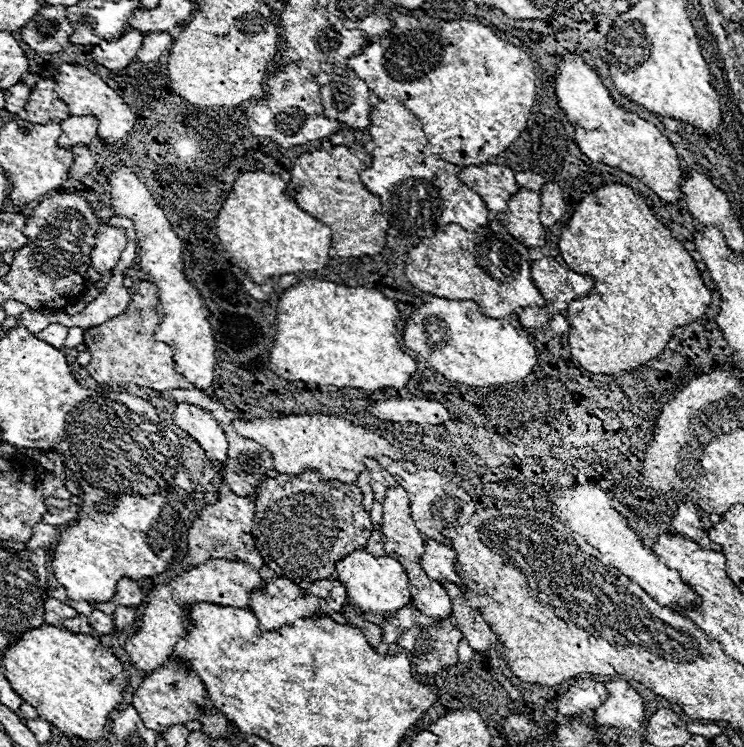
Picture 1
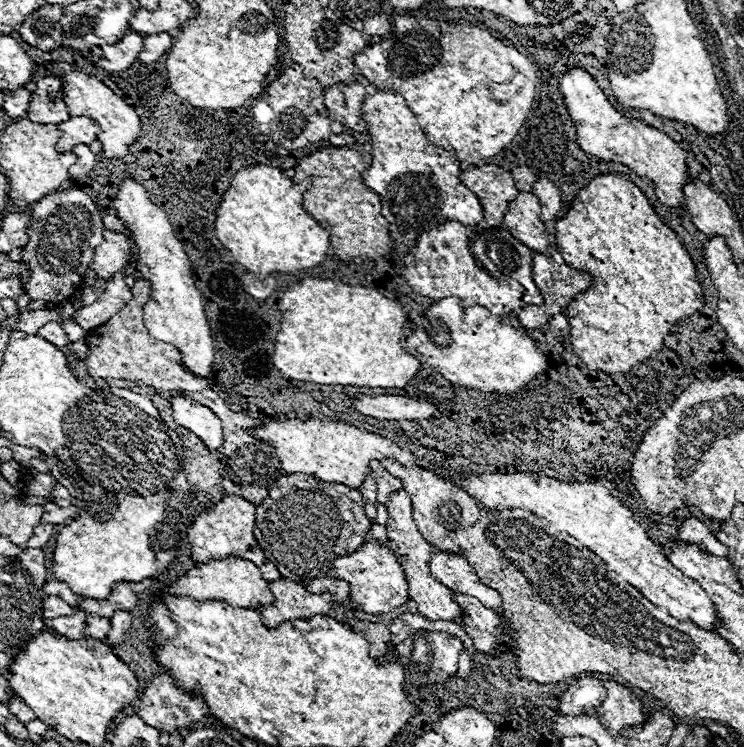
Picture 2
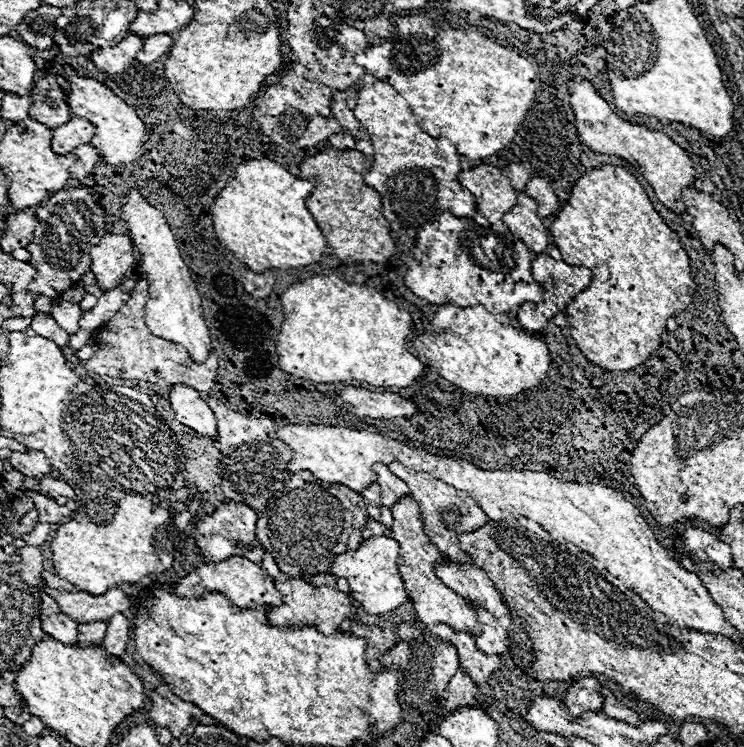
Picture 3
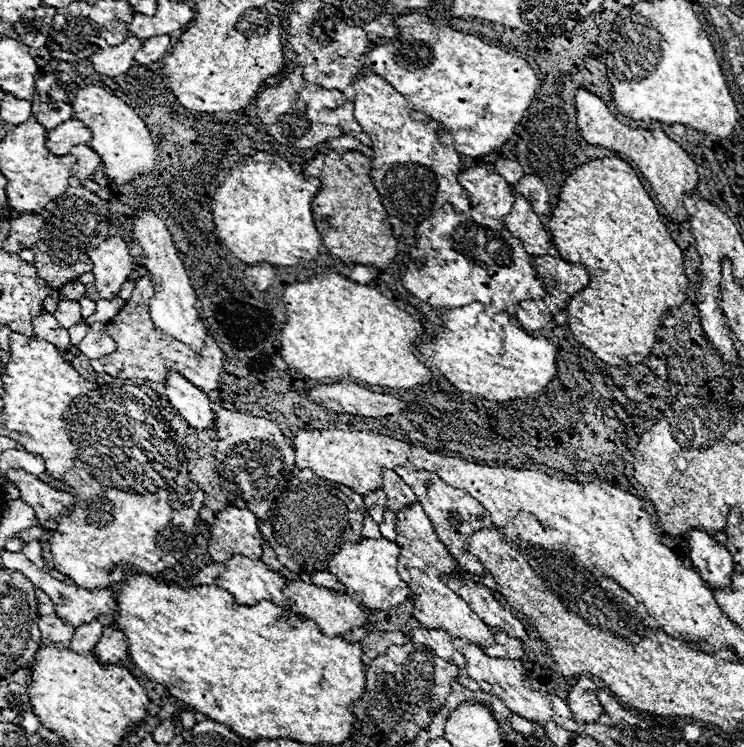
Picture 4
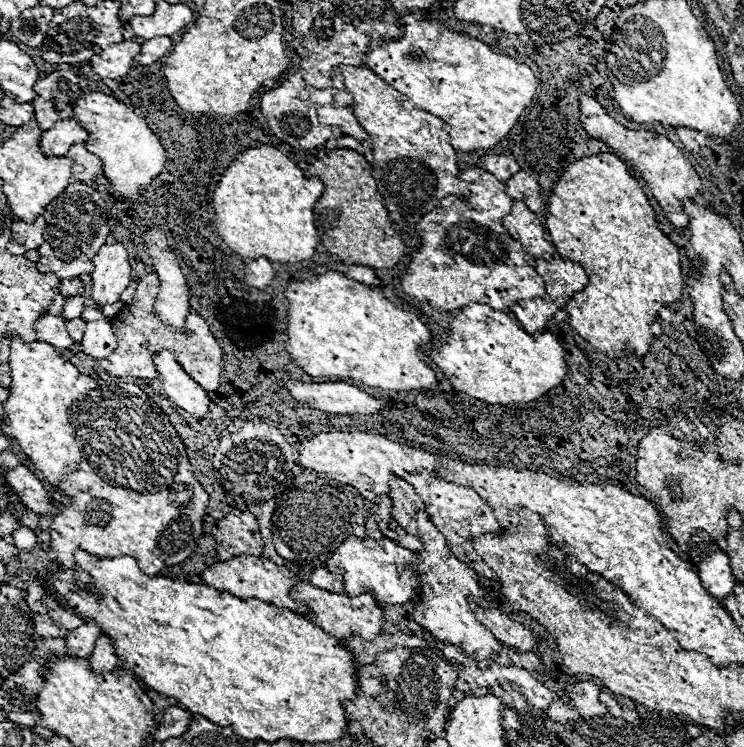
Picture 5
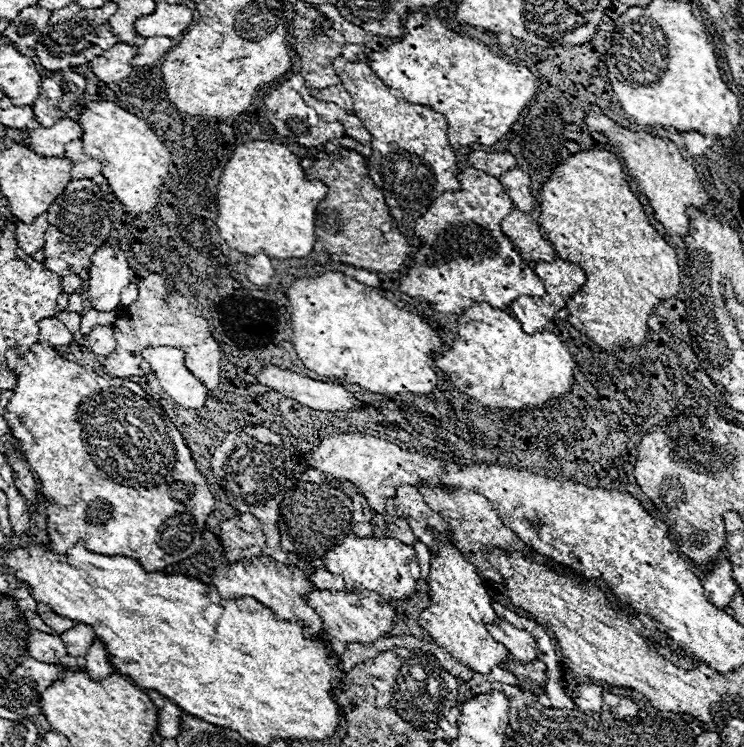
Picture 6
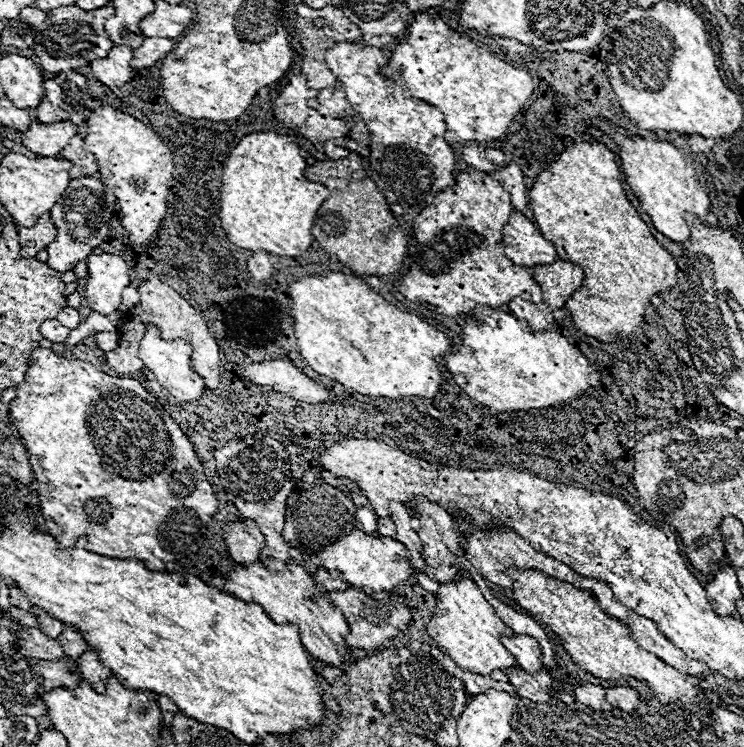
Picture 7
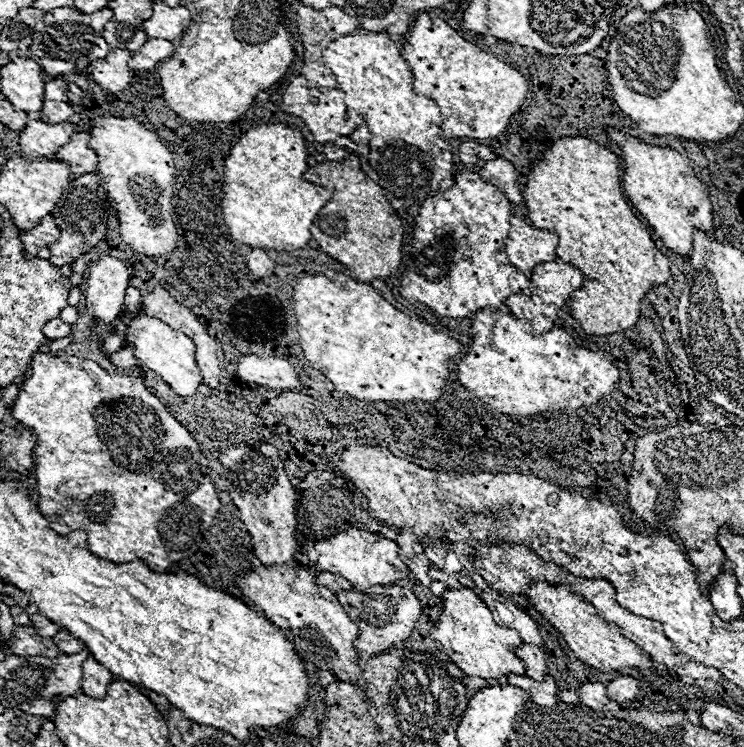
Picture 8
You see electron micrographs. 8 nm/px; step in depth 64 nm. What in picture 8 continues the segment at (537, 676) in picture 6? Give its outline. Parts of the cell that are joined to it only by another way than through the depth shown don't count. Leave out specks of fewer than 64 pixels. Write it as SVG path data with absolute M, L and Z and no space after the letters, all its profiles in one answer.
M508 676L508 682L526 690L532 698L532 702L540 704L540 706L554 706L556 700L556 682L552 676L546 676L542 682L536 682L528 676Z

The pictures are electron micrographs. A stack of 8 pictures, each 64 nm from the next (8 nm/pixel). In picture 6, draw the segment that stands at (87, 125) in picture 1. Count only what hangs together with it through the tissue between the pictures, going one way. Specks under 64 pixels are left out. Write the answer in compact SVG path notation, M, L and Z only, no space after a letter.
M60 120L52 128L36 128L28 132L28 144L40 156L64 156L64 146L82 138L82 128L74 120Z

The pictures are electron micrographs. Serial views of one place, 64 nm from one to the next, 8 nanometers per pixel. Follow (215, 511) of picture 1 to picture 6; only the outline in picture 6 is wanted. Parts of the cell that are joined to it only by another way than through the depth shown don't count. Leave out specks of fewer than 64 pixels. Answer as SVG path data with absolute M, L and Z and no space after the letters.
M238 514L232 520L222 522L220 542L224 548L224 556L230 562L238 562L242 558L256 558L266 546L260 522L252 514Z

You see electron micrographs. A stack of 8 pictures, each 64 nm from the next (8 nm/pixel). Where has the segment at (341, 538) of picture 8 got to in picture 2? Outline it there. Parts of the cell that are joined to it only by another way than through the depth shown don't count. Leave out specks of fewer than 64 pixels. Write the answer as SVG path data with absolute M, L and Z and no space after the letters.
M376 541L364 542L354 554L346 554L346 556L336 558L332 562L332 572L334 572L336 578L342 578L350 584L350 598L354 602L358 602L360 608L368 614L386 614L386 612L402 606L404 602L408 602L408 584L406 584L406 578L404 578L404 570L402 570L401 564L390 550L389 541L381 544Z

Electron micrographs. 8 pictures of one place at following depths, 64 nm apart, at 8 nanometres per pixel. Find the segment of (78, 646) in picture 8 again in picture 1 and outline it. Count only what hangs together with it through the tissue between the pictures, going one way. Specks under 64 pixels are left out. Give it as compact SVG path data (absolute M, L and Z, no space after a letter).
M94 610L90 616L88 616L88 624L92 626L94 632L98 634L112 634L114 630L114 622L112 622L112 616L100 612L100 610Z

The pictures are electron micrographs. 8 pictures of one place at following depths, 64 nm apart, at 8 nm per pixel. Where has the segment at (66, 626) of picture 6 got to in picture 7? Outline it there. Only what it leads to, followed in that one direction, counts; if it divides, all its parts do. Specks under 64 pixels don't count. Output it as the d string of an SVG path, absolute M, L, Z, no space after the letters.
M32 606L30 610L32 614L36 614L36 620L40 622L40 630L44 630L44 634L48 634L48 638L56 638L66 626L60 622L60 620L54 620L52 616L48 616L42 608L38 606Z

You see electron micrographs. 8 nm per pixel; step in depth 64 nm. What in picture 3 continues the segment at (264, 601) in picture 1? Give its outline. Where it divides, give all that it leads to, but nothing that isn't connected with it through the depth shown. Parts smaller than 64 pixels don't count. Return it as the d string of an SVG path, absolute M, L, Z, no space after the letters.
M288 578L288 580L276 582L276 584L278 584L276 586L278 592L284 596L284 604L280 608L272 608L268 612L268 620L274 626L298 624L298 622L316 624L320 628L320 632L324 632L328 636L328 634L334 634L336 630L340 630L344 620L354 620L356 618L356 604L344 592L338 592L334 588L314 588L312 584L308 584L304 580L296 580L296 578Z

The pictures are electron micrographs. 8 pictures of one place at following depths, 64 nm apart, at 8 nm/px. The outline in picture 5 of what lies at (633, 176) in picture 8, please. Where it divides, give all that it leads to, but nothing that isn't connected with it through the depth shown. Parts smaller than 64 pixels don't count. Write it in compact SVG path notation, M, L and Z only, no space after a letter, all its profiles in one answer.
M582 94L580 96L580 122L584 126L584 130L592 136L592 138L600 138L602 142L606 142L610 148L618 150L622 160L646 182L646 186L650 186L650 192L654 196L654 200L660 204L664 216L668 218L668 222L678 228L684 230L688 226L688 216L682 208L682 200L690 198L694 200L700 192L700 178L696 174L696 170L692 168L692 164L688 162L688 158L680 152L680 148L676 148L666 136L660 136L656 132L646 132L646 130L628 130L624 126L620 126L614 118L610 118L606 114L606 110L590 96Z

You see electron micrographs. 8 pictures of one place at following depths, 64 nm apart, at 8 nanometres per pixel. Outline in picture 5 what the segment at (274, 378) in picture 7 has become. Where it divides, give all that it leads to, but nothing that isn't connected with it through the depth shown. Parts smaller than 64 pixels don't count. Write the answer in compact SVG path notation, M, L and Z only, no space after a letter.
M280 380L282 388L290 392L290 396L302 404L308 404L310 408L322 410L322 412L332 412L332 414L374 414L382 408L388 406L388 402L376 400L374 396L368 396L360 392L356 386L346 384L346 382L302 382L302 380Z

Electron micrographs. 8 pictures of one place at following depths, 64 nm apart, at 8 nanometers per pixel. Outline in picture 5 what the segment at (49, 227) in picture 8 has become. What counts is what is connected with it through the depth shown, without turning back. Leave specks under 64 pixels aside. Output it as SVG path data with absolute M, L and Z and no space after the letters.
M42 216L36 218L32 224L16 220L12 226L12 240L8 244L8 252L26 254L28 250L38 250L38 246L44 242L42 238L44 228L46 228L46 220Z

